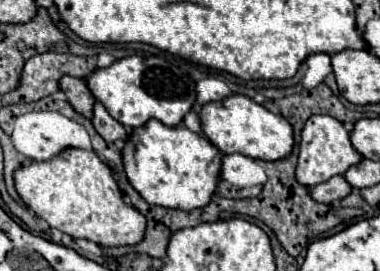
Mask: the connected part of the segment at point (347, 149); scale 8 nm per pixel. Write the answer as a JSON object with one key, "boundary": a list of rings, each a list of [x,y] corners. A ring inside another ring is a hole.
{"boundary":[[[312,114],[304,128],[302,128],[302,142],[300,142],[300,154],[296,164],[296,180],[304,186],[320,184],[322,180],[328,180],[330,176],[344,174],[346,168],[358,164],[362,156],[352,148],[350,134],[344,130],[342,122],[338,122],[332,116],[326,114]]]}

